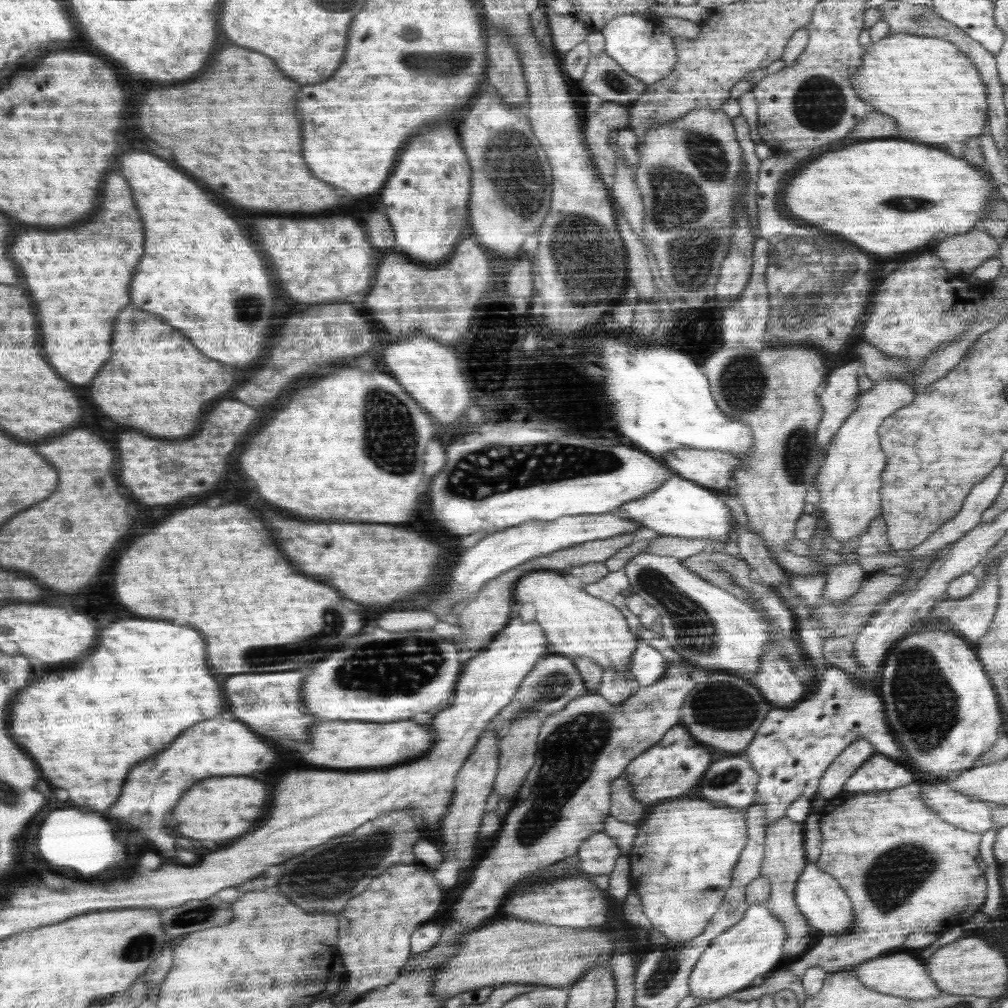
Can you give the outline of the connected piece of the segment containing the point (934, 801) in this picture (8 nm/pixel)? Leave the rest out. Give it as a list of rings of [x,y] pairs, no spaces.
[[[949,780],[922,783],[920,790],[925,805],[956,828],[983,834],[993,827],[990,805],[995,803],[985,803],[952,790]]]

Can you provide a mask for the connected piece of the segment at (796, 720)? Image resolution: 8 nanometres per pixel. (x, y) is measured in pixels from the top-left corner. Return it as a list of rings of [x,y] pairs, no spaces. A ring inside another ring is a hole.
[[[828,664],[822,673],[821,680],[816,690],[807,693],[806,697],[793,707],[772,707],[767,712],[768,722],[764,722],[764,730],[756,735],[756,742],[747,746],[742,754],[748,757],[750,766],[758,773],[759,781],[756,785],[756,801],[763,804],[765,811],[765,826],[767,826],[786,814],[787,806],[799,796],[813,799],[819,790],[819,782],[823,774],[827,772],[835,762],[835,758],[855,740],[864,739],[872,743],[877,753],[887,757],[905,757],[905,752],[896,734],[891,730],[887,722],[887,713],[883,705],[883,699],[878,697],[874,691],[865,689],[849,671],[845,671],[836,665]]]

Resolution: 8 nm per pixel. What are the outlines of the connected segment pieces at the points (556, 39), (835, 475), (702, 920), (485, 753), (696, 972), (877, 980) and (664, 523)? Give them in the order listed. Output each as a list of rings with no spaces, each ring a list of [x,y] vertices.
[[[546,8],[546,16],[553,36],[553,46],[562,56],[580,44],[589,34],[588,26],[572,18],[571,14],[562,16],[555,14],[551,8]]]
[[[882,378],[873,384],[871,390],[860,392],[856,398],[858,401],[857,409],[850,413],[844,421],[835,438],[826,446],[827,454],[824,459],[822,470],[817,473],[816,490],[820,494],[820,501],[817,505],[819,514],[822,515],[824,524],[829,528],[831,536],[838,542],[845,543],[856,538],[858,535],[864,536],[870,521],[882,512],[882,486],[885,466],[888,465],[888,456],[883,450],[882,442],[879,437],[880,426],[891,416],[905,406],[912,405],[916,401],[918,394],[908,382],[896,380],[896,378]]]
[[[682,796],[652,806],[642,822],[638,822],[638,834],[628,855],[631,886],[638,894],[643,912],[654,930],[662,932],[667,939],[682,941],[690,941],[704,932],[723,905],[732,882],[732,870],[739,862],[746,842],[749,842],[746,820],[746,808],[716,808],[708,800]]]
[[[488,728],[483,730],[480,734],[479,740],[476,741],[473,751],[470,756],[464,761],[462,768],[455,777],[455,794],[451,801],[451,806],[445,814],[444,821],[441,821],[441,832],[438,833],[437,840],[439,841],[440,854],[442,854],[442,863],[431,870],[434,874],[436,882],[444,890],[444,898],[451,898],[447,896],[447,892],[454,890],[460,884],[462,874],[474,864],[474,844],[476,844],[476,834],[486,810],[486,798],[492,790],[494,776],[499,772],[498,768],[498,738],[496,733]]]
[[[767,904],[750,906],[745,917],[731,926],[699,957],[692,971],[691,995],[706,1000],[720,1000],[728,994],[750,987],[756,976],[768,974],[782,956],[782,944],[786,944],[788,930],[783,922],[770,914]]]
[[[910,952],[884,954],[880,957],[872,958],[852,967],[852,972],[860,982],[863,982],[872,990],[896,995],[897,997],[923,1001],[926,998],[941,994],[942,991],[928,974],[924,962],[917,956],[910,956]]]
[[[674,475],[667,478],[663,485],[650,491],[646,498],[632,500],[613,510],[618,515],[626,513],[634,522],[643,524],[651,533],[668,536],[679,536],[691,539],[714,539],[715,541],[732,541],[728,530],[736,523],[730,508],[708,487],[702,488],[698,483]]]

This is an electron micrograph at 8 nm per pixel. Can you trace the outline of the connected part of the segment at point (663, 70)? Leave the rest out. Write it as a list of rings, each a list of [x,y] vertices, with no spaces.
[[[624,14],[614,21],[608,22],[600,30],[604,36],[603,51],[615,59],[623,69],[643,83],[662,81],[673,72],[677,64],[677,50],[673,45],[673,38],[653,19]]]

